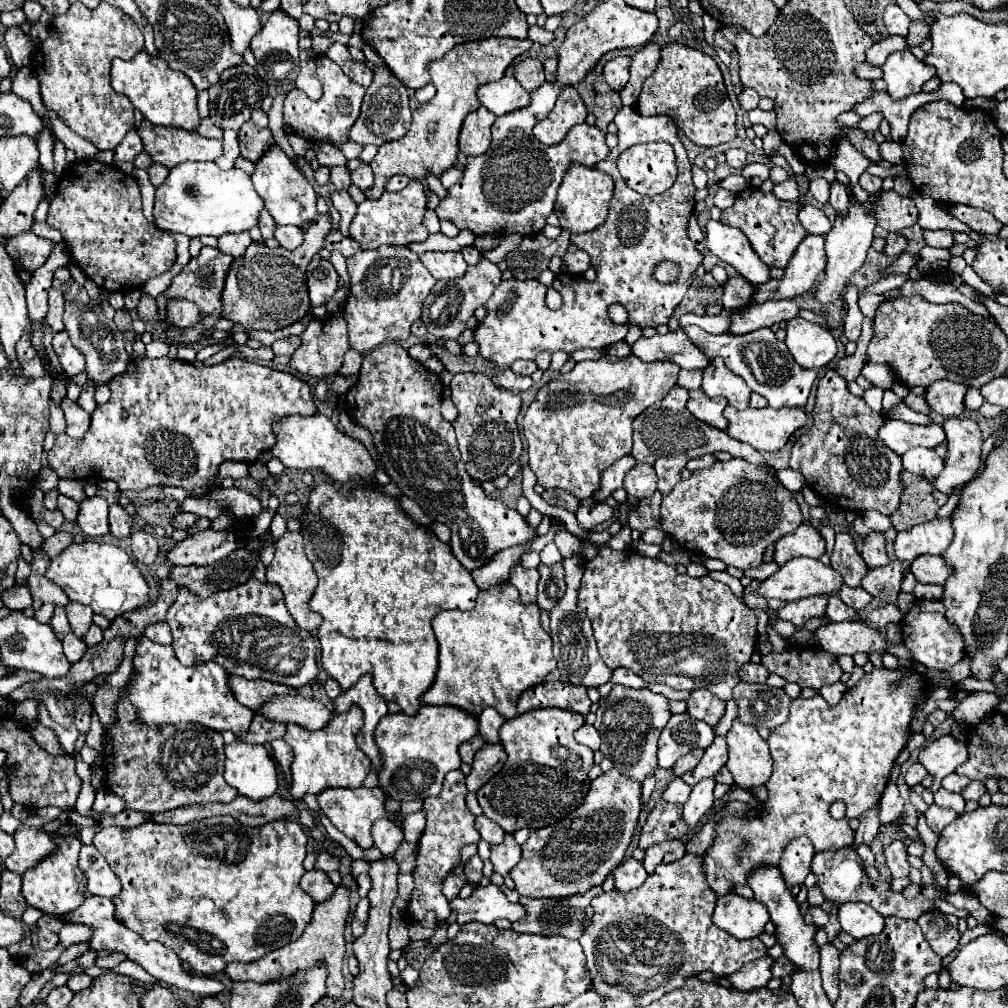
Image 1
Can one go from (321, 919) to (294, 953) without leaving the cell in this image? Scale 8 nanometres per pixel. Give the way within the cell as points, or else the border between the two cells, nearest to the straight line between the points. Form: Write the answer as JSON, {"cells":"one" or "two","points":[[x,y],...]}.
{"cells":"one","points":[[311,938]]}

